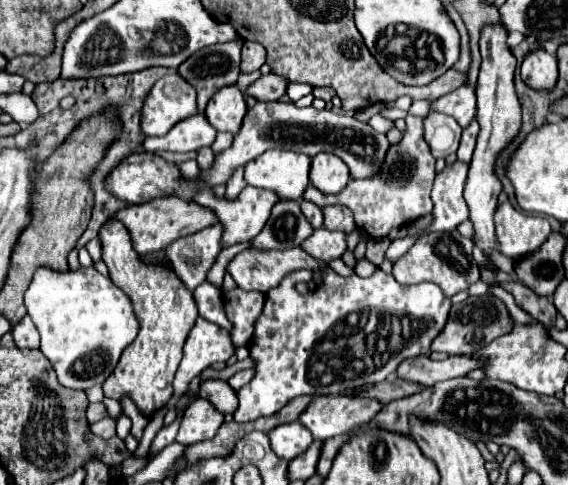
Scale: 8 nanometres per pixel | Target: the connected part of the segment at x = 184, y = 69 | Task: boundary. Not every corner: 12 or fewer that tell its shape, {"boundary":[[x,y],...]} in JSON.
{"boundary":[[242,40],[214,44],[180,64],[178,74],[210,96],[240,76]]}

